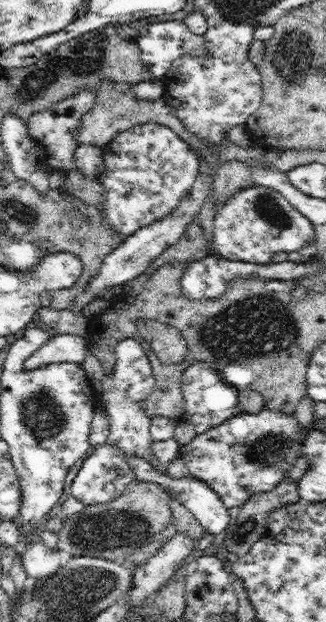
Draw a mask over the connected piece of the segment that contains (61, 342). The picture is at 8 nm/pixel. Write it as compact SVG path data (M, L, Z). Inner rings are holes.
M53 332L48 343L23 362L23 368L33 370L47 363L82 363L89 352L86 340L80 335L56 334Z

